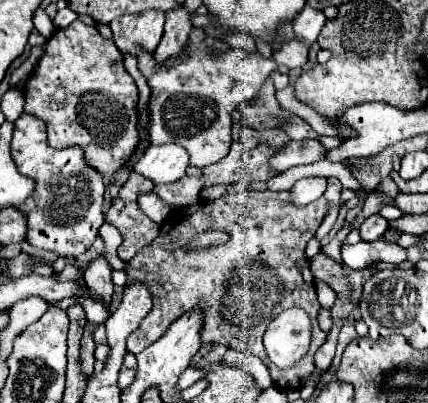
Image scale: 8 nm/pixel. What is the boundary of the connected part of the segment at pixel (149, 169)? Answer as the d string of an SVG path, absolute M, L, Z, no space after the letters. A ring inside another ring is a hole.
M162 144L150 146L134 166L134 172L150 178L154 184L168 184L182 178L188 166L190 156L186 156L184 148L178 148L176 144Z

